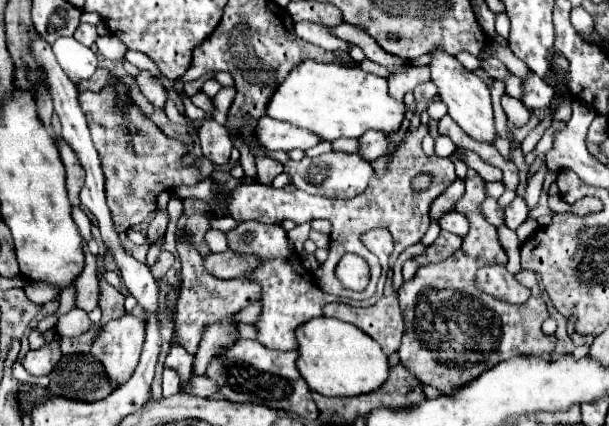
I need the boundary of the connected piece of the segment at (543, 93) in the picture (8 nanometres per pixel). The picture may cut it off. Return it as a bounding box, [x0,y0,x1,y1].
[522,74,556,110]

